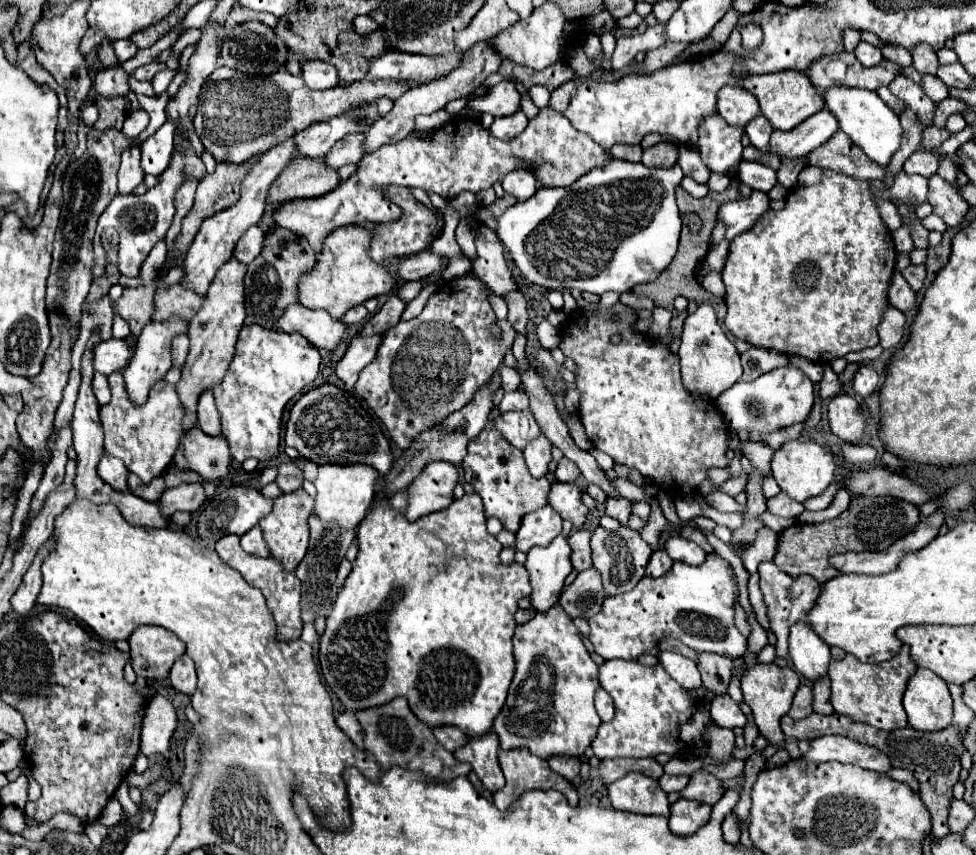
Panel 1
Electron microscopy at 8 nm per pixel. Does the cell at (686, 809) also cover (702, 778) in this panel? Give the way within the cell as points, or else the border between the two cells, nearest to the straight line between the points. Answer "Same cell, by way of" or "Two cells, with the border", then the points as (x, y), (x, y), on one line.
Two cells, with the border (682, 797), (686, 800), (695, 800), (699, 803), (709, 804), (712, 807)

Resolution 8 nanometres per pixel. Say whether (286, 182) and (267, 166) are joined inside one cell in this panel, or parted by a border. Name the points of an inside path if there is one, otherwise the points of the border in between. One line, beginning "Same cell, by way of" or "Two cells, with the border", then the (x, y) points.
Two cells, with the border (259, 225), (259, 221), (265, 212), (265, 199), (272, 182), (276, 180), (290, 162), (296, 161), (301, 157)

